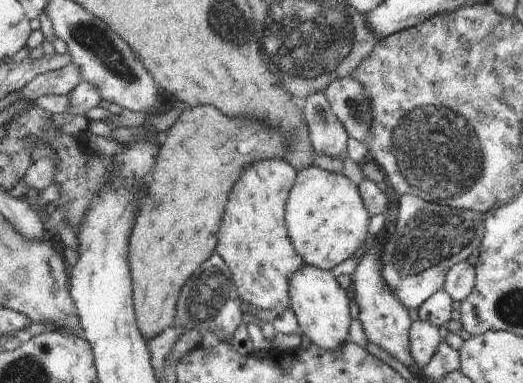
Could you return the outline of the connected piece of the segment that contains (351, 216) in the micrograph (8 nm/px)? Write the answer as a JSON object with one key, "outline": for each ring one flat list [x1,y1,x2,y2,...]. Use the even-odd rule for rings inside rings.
{"outline":[[318,166,298,172,289,195,286,219,293,246,306,264,330,270,363,253,372,241,368,234,370,217,358,185,344,174,330,173]]}

